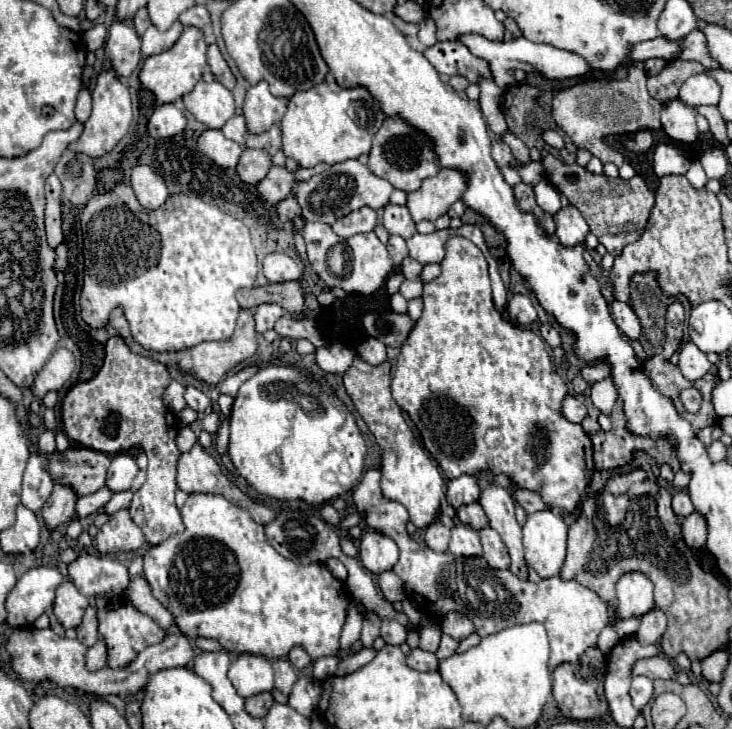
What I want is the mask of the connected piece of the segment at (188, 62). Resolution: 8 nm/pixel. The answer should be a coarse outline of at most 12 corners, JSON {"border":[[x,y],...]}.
{"border":[[185,27],[177,43],[145,59],[141,83],[175,103],[201,79],[207,41]]}

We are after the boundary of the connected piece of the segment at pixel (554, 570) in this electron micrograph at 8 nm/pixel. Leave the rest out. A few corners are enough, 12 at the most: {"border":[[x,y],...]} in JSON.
{"border":[[545,509],[523,525],[525,561],[539,577],[559,575],[567,523]]}

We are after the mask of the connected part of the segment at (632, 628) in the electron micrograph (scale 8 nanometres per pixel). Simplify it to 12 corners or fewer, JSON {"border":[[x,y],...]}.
{"border":[[631,617],[615,625],[621,640],[636,634],[640,617]]}

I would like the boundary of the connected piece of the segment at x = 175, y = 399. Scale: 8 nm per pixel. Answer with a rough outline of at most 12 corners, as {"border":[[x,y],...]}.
{"border":[[171,381],[165,389],[163,403],[173,413],[187,407],[183,387]]}

